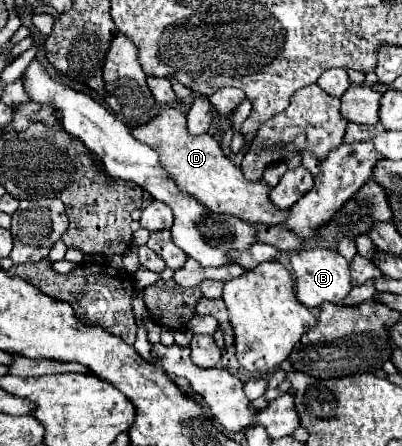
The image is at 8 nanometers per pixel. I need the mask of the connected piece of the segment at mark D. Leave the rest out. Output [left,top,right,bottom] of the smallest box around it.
[130,107,288,225]

